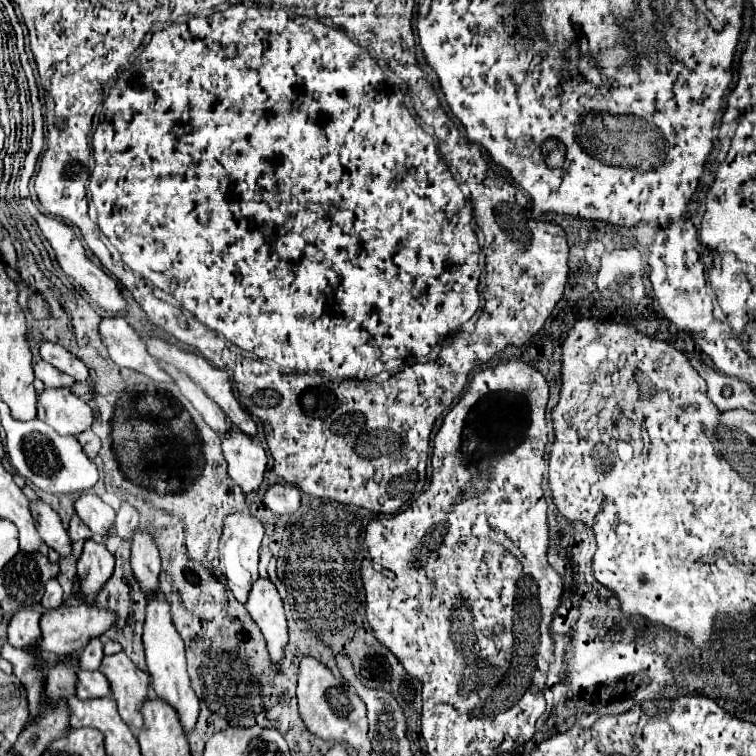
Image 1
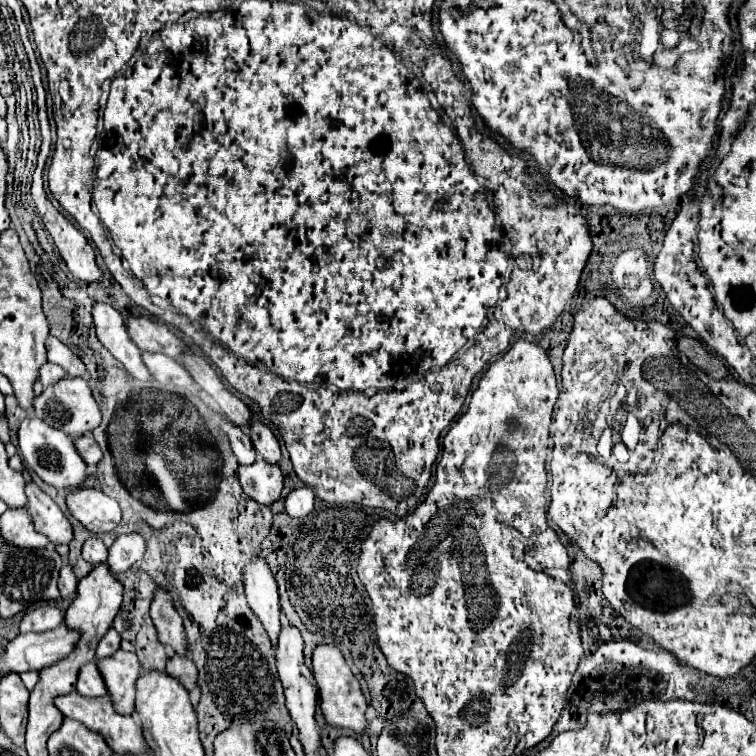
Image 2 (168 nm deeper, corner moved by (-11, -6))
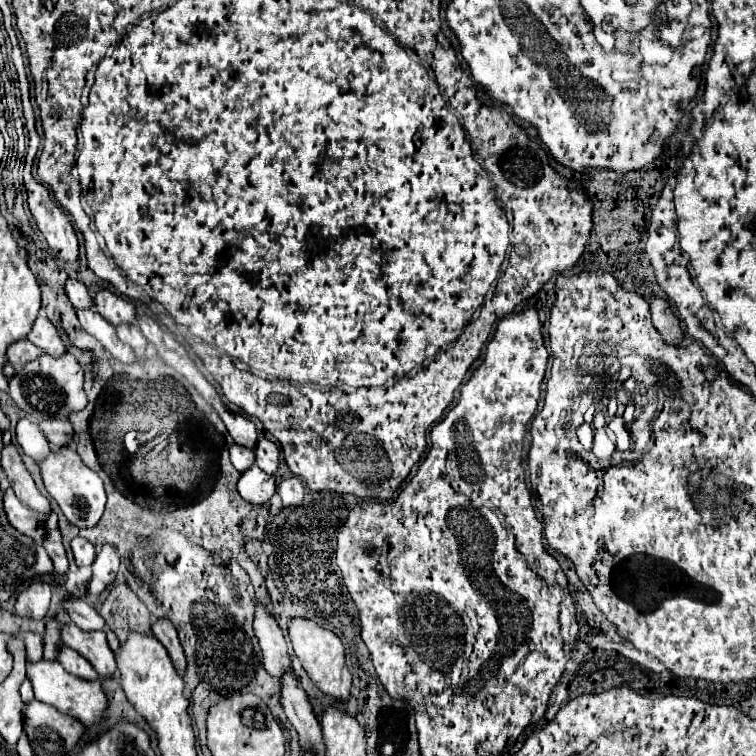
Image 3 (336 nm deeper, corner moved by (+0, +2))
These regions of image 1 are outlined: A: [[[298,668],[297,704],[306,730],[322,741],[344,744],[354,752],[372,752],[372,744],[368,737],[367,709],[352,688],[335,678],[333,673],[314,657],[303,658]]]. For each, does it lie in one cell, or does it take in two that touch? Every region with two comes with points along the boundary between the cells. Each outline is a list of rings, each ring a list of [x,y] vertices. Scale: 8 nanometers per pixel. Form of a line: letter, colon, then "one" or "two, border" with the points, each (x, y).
A: one

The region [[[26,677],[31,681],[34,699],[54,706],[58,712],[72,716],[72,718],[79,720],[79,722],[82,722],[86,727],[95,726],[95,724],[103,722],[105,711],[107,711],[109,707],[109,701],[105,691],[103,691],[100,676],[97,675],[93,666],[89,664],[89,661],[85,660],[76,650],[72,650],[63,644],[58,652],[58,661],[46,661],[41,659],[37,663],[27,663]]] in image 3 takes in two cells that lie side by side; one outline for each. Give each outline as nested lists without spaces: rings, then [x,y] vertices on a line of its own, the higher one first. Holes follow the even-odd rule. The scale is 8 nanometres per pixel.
[[[65,644],[59,649],[58,661],[61,663],[62,668],[65,668],[65,671],[73,676],[78,676],[82,680],[100,681],[100,676],[97,675],[89,661],[85,660],[79,652],[68,648]]]
[[[42,659],[37,663],[27,663],[26,677],[31,681],[34,699],[54,706],[58,712],[72,716],[86,727],[95,726],[95,724],[103,722],[105,711],[109,707],[109,701],[105,691],[103,691],[101,681],[82,680],[82,678],[66,672],[59,661]]]

